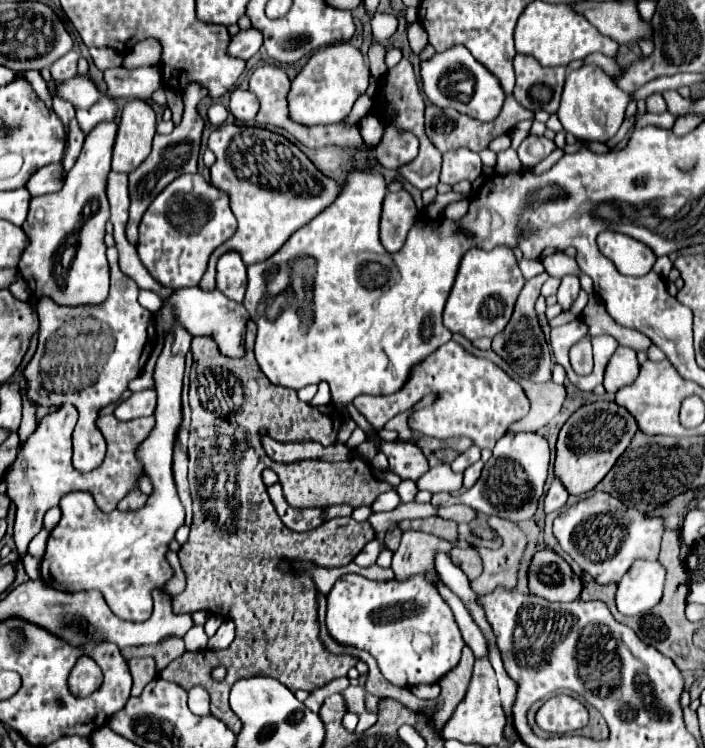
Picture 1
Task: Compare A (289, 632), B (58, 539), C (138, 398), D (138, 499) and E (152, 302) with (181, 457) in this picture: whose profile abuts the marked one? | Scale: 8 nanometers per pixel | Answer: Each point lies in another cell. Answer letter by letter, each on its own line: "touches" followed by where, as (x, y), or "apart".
A: touches (188, 478)
B: touches (172, 464)
C: apart
D: apart
E: apart

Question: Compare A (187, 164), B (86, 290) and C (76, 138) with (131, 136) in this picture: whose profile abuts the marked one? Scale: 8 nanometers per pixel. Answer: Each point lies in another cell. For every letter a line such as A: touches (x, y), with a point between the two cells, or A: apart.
A: touches (147, 155)
B: touches (112, 147)
C: apart

